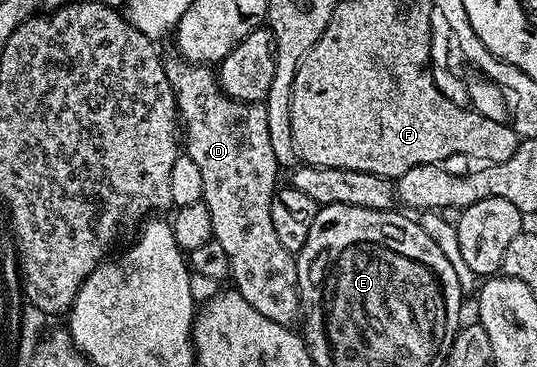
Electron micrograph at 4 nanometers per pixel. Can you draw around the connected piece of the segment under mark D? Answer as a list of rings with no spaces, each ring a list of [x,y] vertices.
[[[180,61],[178,65],[167,66],[167,79],[173,88],[175,109],[181,119],[182,129],[183,126],[187,129],[185,152],[193,160],[193,164],[201,168],[202,201],[209,208],[209,216],[213,218],[213,239],[225,248],[233,288],[252,308],[257,308],[257,312],[261,312],[265,320],[294,327],[301,318],[297,284],[299,267],[296,255],[288,252],[281,245],[281,240],[277,240],[277,232],[273,232],[271,197],[275,195],[280,181],[278,178],[281,167],[273,156],[273,143],[269,140],[267,107],[263,102],[239,102],[227,97],[219,87],[216,71],[210,65],[184,61]]]

